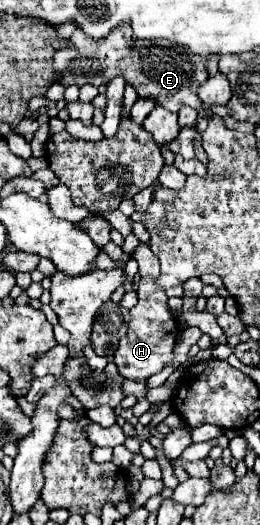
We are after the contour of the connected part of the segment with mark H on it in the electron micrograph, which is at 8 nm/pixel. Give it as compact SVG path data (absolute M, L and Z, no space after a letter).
M139 244L137 250L133 252L133 258L139 264L139 302L129 310L131 320L129 320L129 330L127 334L119 340L119 348L115 352L115 364L119 368L119 374L127 380L147 380L153 374L161 372L163 368L171 366L175 360L173 348L179 336L177 320L173 312L167 306L167 294L161 286L157 286L157 272L159 272L159 260L151 252L147 244Z

